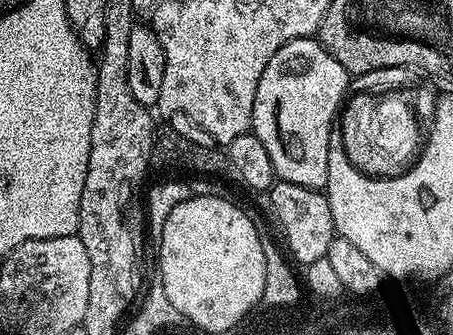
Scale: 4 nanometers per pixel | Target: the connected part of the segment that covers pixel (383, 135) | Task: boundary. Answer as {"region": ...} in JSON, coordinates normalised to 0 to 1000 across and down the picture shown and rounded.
{"region":[[[777,281],[751,325],[755,433],[773,493],[806,525],[828,531],[859,531],[894,513],[916,475],[936,406],[921,343],[925,337],[883,293],[837,290],[819,310],[799,310],[799,293]]]}

